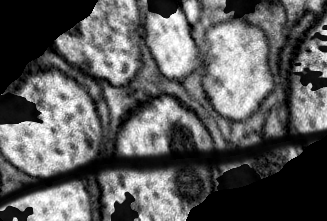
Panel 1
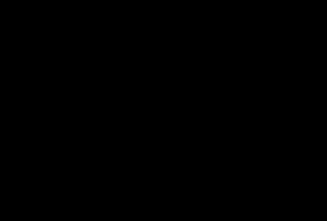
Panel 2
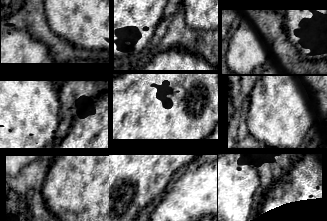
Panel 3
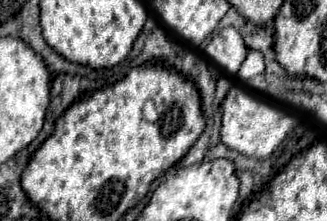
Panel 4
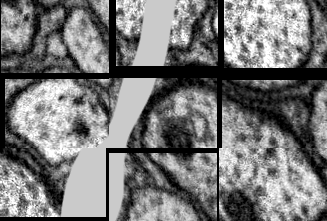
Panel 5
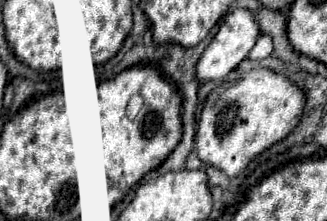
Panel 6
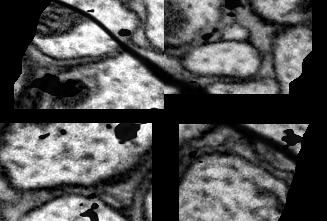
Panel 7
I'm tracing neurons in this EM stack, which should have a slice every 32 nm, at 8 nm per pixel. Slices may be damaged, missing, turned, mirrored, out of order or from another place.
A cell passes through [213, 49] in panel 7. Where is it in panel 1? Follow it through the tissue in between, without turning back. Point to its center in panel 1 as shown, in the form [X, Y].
[168, 35]

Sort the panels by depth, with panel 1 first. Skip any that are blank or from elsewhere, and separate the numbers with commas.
1, 3, 4, 5, 6, 7

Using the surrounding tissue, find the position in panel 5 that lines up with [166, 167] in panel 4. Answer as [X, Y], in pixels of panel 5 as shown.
[187, 189]

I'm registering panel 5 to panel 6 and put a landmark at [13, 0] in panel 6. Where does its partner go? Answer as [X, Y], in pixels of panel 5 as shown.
[299, 4]

